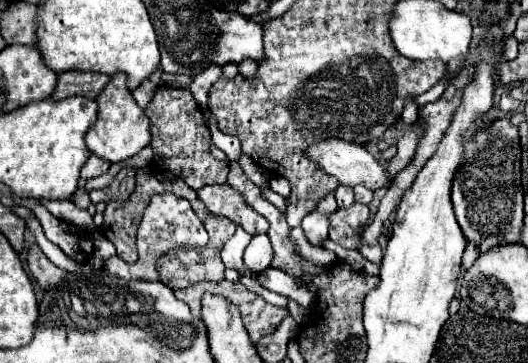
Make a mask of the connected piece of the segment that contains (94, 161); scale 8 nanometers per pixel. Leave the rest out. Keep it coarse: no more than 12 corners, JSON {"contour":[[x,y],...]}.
{"contour":[[91,155],[81,169],[83,179],[107,173],[109,161]]}

